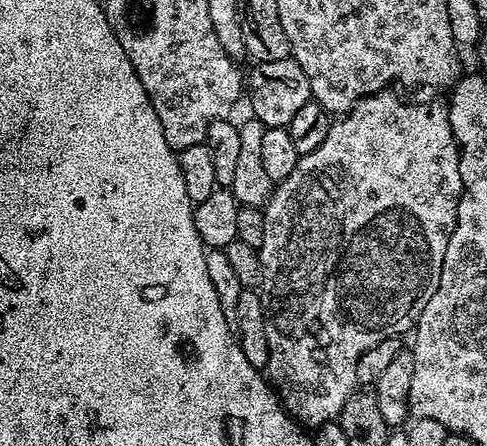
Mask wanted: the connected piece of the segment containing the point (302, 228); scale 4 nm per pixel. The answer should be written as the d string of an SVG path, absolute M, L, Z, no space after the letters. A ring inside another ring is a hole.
M392 89L359 99L351 111L333 122L330 133L326 133L326 141L322 141L318 149L301 155L290 177L275 184L273 193L263 208L266 233L258 248L262 261L262 281L258 290L260 300L264 303L268 342L266 375L274 384L284 410L297 423L315 429L321 423L339 420L342 405L346 405L348 396L357 390L356 370L362 353L366 353L366 349L374 349L374 345L382 341L403 336L403 331L411 332L415 328L422 309L426 309L426 301L430 301L430 297L434 297L438 289L438 281L442 277L442 261L446 257L446 245L450 245L450 237L454 233L462 192L464 186L460 172L460 147L450 129L447 106L443 102L432 103L429 107L424 103L407 103L406 100L399 99Z

